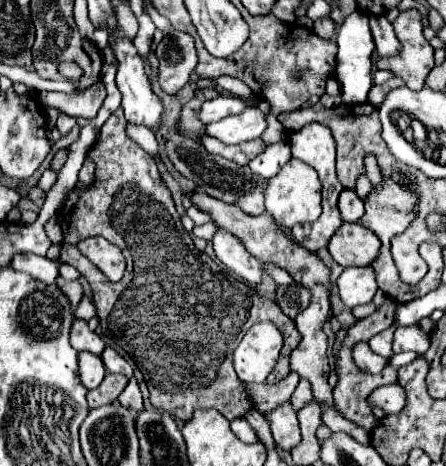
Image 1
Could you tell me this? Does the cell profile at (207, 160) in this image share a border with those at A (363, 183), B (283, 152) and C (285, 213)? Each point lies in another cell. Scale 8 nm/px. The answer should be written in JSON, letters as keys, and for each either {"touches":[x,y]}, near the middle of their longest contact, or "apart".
{"A":"apart","B":{"touches":[256,173]},"C":{"touches":[264,194]}}

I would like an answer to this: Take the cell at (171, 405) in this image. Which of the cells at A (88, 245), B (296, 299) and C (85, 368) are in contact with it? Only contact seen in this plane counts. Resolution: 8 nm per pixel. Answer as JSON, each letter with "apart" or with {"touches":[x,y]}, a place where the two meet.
{"A":{"touches":[96,265]},"B":{"touches":[282,310]},"C":"apart"}

